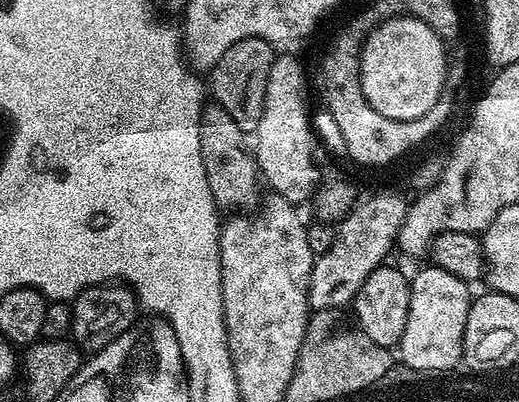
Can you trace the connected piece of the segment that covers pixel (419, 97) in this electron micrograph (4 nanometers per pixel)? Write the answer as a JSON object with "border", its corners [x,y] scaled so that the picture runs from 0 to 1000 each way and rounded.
{"border":[[[759,40],[728,60],[692,137],[692,211],[719,274],[759,299],[807,296],[832,271],[857,204],[857,102],[794,40]]]}

